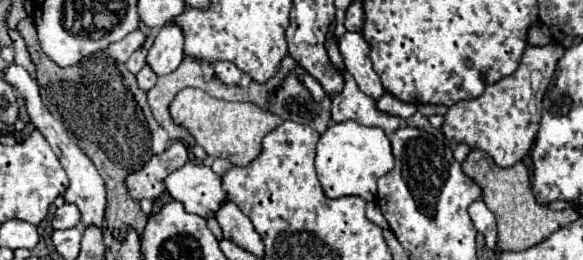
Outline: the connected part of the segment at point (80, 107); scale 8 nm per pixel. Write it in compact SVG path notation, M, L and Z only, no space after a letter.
M32 18L20 20L16 30L26 40L32 62L36 64L40 96L46 108L50 110L54 118L64 122L68 136L94 162L96 170L106 182L106 190L108 190L106 228L108 232L118 242L126 240L128 230L136 230L138 236L142 236L148 216L140 210L140 202L128 194L126 176L130 176L130 172L138 172L138 168L144 168L144 164L152 158L150 128L134 96L126 90L122 72L118 70L116 62L104 52L96 52L88 56L88 60L82 60L76 66L60 68L42 52Z

